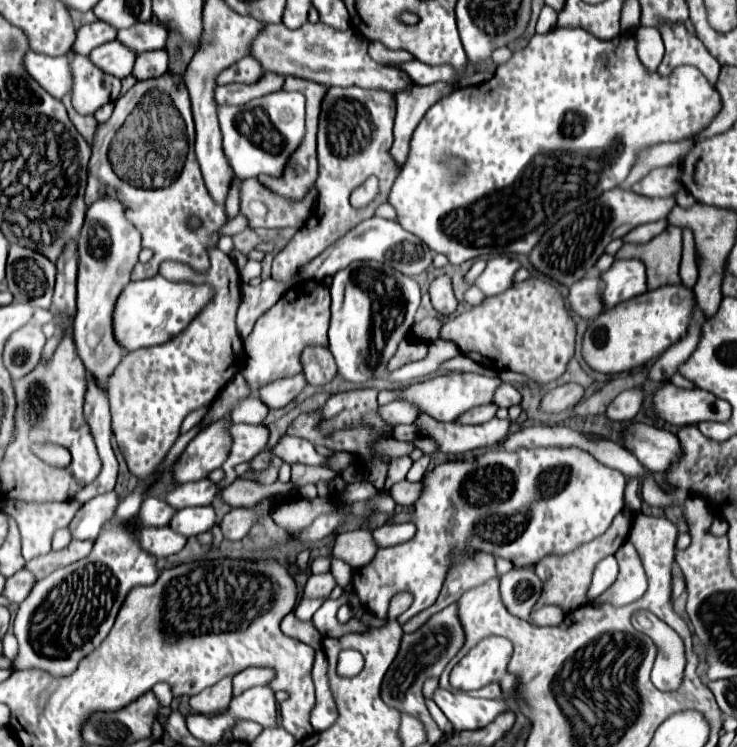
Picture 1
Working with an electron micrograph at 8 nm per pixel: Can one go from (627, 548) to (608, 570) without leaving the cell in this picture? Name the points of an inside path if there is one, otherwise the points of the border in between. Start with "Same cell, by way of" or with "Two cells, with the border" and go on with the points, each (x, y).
Two cells, with the border (593, 602), (598, 597), (600, 597), (602, 593), (605, 593), (616, 582), (616, 579), (618, 578), (619, 565), (616, 557), (614, 556)

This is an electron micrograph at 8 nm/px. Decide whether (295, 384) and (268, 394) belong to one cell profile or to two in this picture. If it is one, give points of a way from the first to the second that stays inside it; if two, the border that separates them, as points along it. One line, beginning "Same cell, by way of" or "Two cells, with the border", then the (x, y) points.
Same cell, by way of (282, 390)

